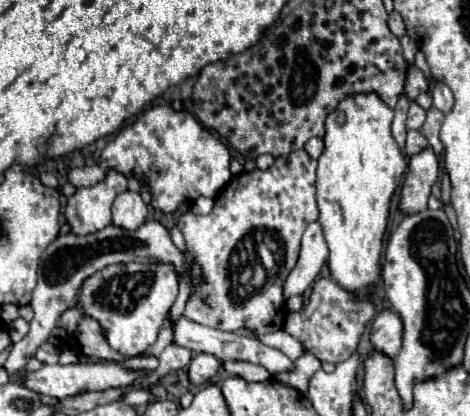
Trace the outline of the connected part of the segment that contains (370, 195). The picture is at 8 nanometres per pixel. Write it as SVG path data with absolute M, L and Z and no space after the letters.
M353 93L339 101L337 109L327 115L325 121L325 149L317 159L317 205L319 223L323 225L325 241L329 245L329 269L333 279L347 291L369 295L371 287L379 279L379 257L383 247L383 235L387 229L391 195L395 193L403 173L407 169L407 159L391 135L393 109L387 107L381 97L371 93Z

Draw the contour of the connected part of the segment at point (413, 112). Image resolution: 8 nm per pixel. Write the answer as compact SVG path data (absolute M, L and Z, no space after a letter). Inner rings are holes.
M413 101L413 103L411 103L411 109L409 109L407 129L421 129L423 123L425 123L425 109L421 109L421 107Z

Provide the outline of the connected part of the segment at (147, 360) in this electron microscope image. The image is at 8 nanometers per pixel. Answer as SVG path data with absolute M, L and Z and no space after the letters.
M131 357L129 361L121 363L125 367L149 367L149 369L155 369L157 367L157 359L155 357Z

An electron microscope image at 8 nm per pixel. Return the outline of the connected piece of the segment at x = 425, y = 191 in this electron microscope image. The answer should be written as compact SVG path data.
M431 147L409 159L409 171L405 175L399 199L399 211L403 215L421 213L427 209L431 187L437 181L439 163Z

